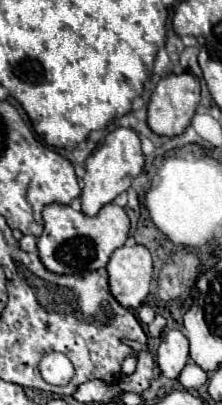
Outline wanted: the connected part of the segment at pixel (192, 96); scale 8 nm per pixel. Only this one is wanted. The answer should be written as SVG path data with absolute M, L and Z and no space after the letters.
M191 72L163 76L149 100L149 128L161 136L183 134L199 104L199 92L199 80Z

